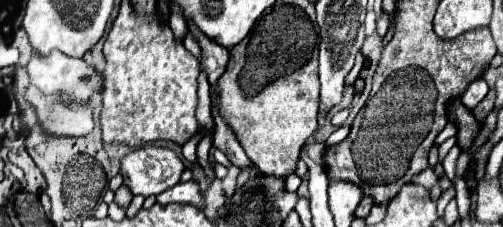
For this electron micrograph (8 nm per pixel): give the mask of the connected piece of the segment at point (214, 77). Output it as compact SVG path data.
M189 21L188 28L197 36L199 44L201 44L201 50L203 50L203 68L207 70L207 76L209 76L209 84L211 84L211 92L217 90L217 80L221 78L221 74L225 72L227 68L227 62L229 62L229 50L215 44L213 40L209 40L203 32L197 30L197 26L193 21Z

